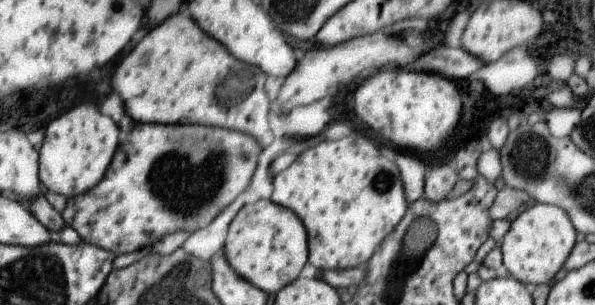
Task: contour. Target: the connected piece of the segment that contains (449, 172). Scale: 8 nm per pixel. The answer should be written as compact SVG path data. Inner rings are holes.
M441 164L441 166L427 168L422 198L431 203L446 199L458 179L452 164Z

